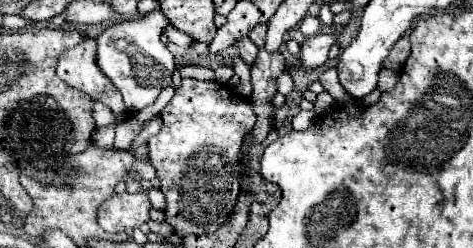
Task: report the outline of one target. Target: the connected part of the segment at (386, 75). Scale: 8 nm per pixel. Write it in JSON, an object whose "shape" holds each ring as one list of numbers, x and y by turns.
{"shape":[[383,68,383,70,379,72,379,84,377,84,377,88,379,88,381,92,387,92,387,90,391,90,391,88,397,84,397,80,399,80,399,74,397,74,397,72]]}

